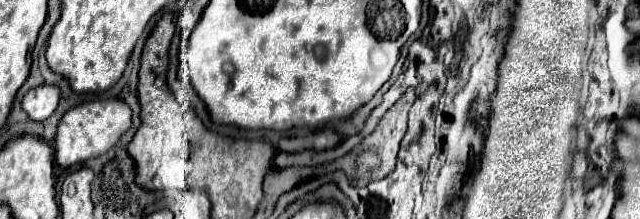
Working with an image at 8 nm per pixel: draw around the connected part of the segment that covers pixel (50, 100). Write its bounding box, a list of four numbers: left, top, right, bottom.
[23,85,59,121]

